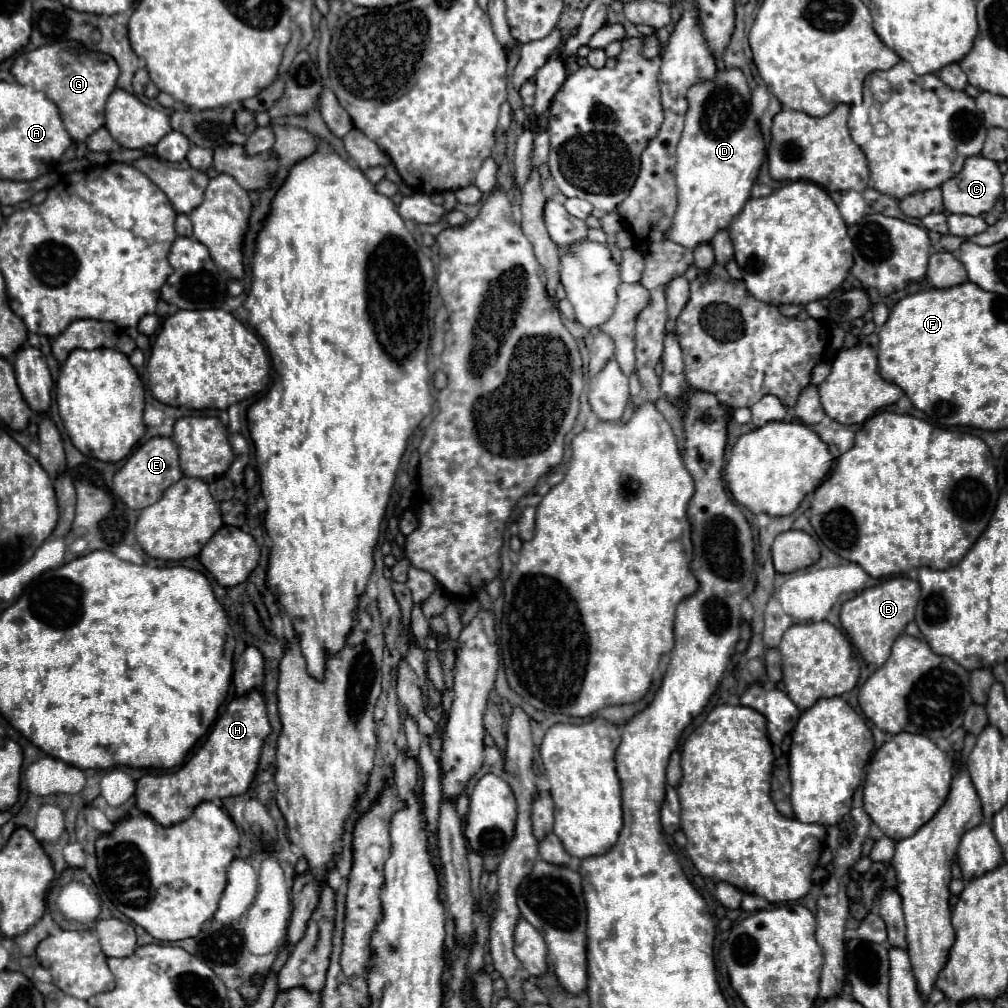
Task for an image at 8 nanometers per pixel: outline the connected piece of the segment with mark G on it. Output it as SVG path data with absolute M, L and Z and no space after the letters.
M46 44L46 46L40 46L40 50L22 52L12 64L12 74L18 84L42 90L58 106L58 112L62 116L62 122L64 122L64 128L68 130L68 134L74 140L86 140L92 132L96 132L98 128L104 126L104 104L106 104L108 96L112 94L112 90L116 88L120 70L118 70L116 60L108 54L92 52L92 50L90 52L72 52L70 48L56 48L56 44Z

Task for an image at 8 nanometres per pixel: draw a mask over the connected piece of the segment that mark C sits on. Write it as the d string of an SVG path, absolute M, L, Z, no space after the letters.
M978 154L978 156L970 156L964 162L964 168L960 170L960 174L946 180L940 188L942 188L942 194L944 194L944 208L948 212L980 216L980 214L990 212L994 208L996 200L1000 198L1000 194L1002 194L1002 174L1000 174L998 164L994 160Z

